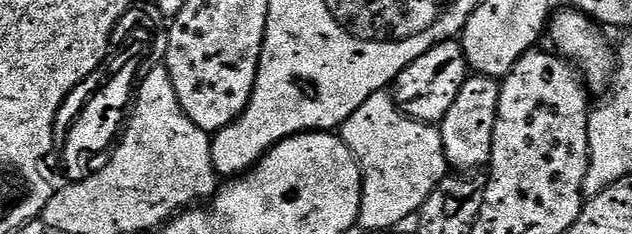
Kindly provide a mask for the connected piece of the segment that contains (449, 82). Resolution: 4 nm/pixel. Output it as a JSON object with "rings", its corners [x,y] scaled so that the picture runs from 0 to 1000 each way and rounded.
{"rings":[[[725,171],[701,175],[696,192],[687,192],[666,252],[647,269],[641,303],[625,342],[622,410],[625,444],[638,483],[661,517],[676,517],[682,530],[699,521],[703,491],[723,423],[729,372],[739,350],[742,282],[733,197]]]}

